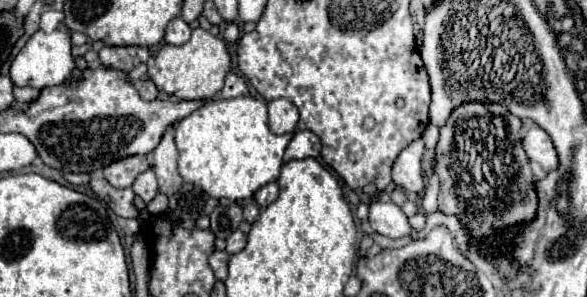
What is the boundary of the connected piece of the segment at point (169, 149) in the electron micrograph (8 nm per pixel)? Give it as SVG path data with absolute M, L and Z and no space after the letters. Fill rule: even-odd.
M168 127L162 135L162 141L152 151L152 169L158 177L160 191L164 195L174 195L182 187L182 177L178 173L178 149L174 145L174 127Z

